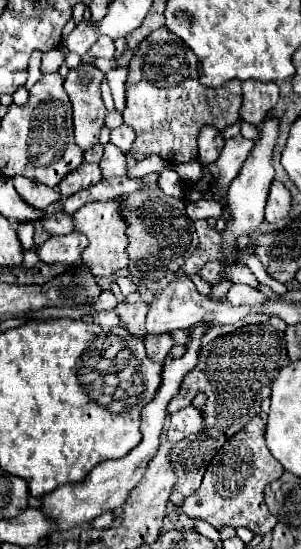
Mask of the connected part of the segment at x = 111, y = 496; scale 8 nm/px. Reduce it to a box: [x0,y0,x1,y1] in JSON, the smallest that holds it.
[42,325,210,531]

